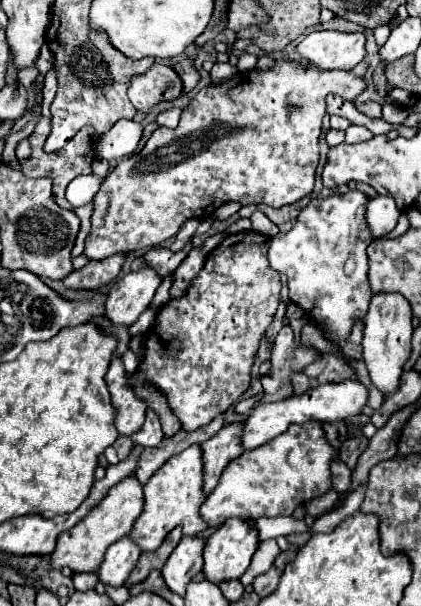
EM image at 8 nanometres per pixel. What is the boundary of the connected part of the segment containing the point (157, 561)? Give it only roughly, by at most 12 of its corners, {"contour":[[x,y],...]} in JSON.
{"contour":[[182,529],[168,533],[156,551],[142,553],[130,573],[132,585],[142,583],[152,569],[162,569],[180,539]]}

